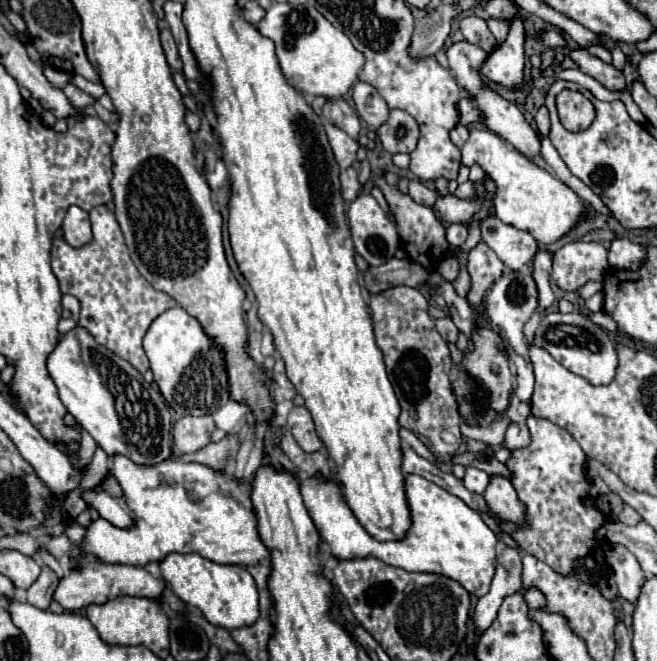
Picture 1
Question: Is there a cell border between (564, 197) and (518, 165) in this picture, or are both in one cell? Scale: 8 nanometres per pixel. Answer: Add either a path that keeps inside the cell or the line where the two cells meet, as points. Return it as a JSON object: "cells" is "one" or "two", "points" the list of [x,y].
{"cells":"one","points":[[542,180]]}

